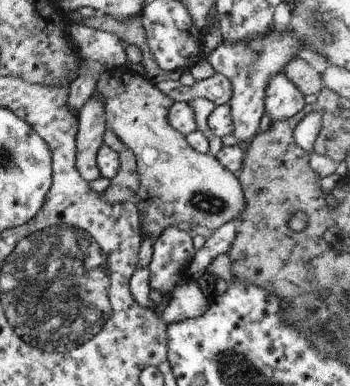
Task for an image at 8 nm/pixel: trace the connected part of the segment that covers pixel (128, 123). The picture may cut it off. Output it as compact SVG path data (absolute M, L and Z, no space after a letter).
M121 65L119 67L113 68L112 70L103 70L96 77L94 91L100 96L102 106L104 107L105 129L111 131L111 133L114 133L117 136L117 139L121 141L125 147L128 147L131 150L131 153L133 153L135 158L139 187L137 188L135 195L131 198L131 202L135 204L135 207L138 209L140 220L144 219L144 223L140 224L141 237L142 232L144 231L148 235L147 238L149 238L151 241L155 241L161 229L169 225L175 225L175 223L179 223L179 221L181 221L181 223L197 224L198 226L203 226L204 228L214 231L218 227L221 227L221 225L223 225L223 223L226 221L235 218L239 219L240 213L242 212L244 206L244 197L236 175L233 175L233 173L227 171L211 154L202 154L196 152L192 147L189 147L186 139L169 125L169 122L166 118L166 113L169 109L169 106L173 102L163 92L160 92L149 79L146 79L146 77L143 75L140 76L133 74L133 72L125 67L125 65Z

